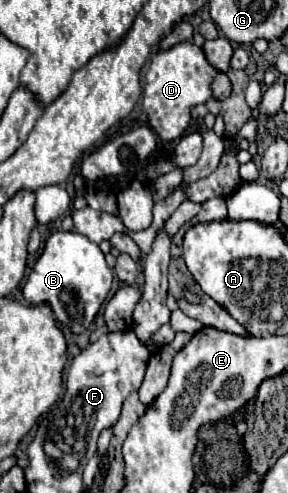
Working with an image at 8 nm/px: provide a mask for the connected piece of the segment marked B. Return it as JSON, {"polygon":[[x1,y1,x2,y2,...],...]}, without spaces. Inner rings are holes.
{"polygon":[[56,231,48,237,44,253,36,261,24,283,24,299,32,305,48,301,56,313,56,319,74,333,86,331,86,327,96,317,102,307,110,287,114,273,106,265,104,253,96,243,76,231]]}

